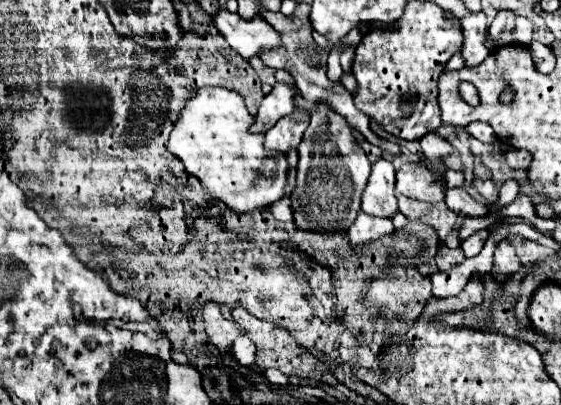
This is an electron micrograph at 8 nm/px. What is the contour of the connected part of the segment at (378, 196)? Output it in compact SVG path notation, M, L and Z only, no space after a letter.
M379 158L371 164L371 176L363 192L361 210L373 216L391 216L397 212L395 190L395 170L389 160Z

